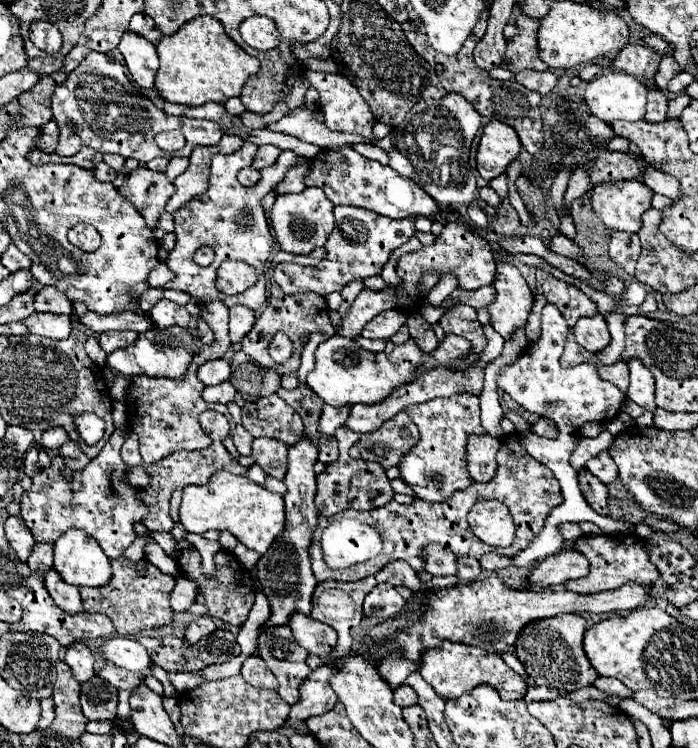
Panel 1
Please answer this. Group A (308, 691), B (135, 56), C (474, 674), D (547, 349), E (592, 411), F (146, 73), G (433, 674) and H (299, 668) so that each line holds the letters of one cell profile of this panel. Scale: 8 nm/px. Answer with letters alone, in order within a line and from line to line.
A
B F
C G
D E
H

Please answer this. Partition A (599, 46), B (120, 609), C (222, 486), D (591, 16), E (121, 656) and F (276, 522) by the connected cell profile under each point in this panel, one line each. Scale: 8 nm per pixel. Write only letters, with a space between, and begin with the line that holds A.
A D
B
C F
E

